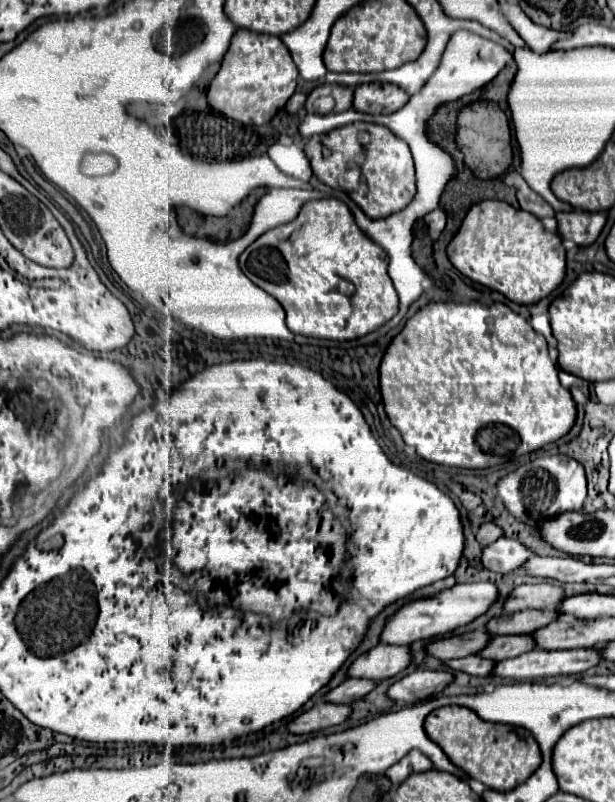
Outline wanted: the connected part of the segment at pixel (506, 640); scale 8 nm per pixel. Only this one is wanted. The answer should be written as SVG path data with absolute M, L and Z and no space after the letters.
M506 635L506 637L492 637L488 641L488 645L478 651L478 657L490 659L490 661L502 661L502 659L510 659L516 657L524 651L534 649L532 645L532 637L528 635Z

